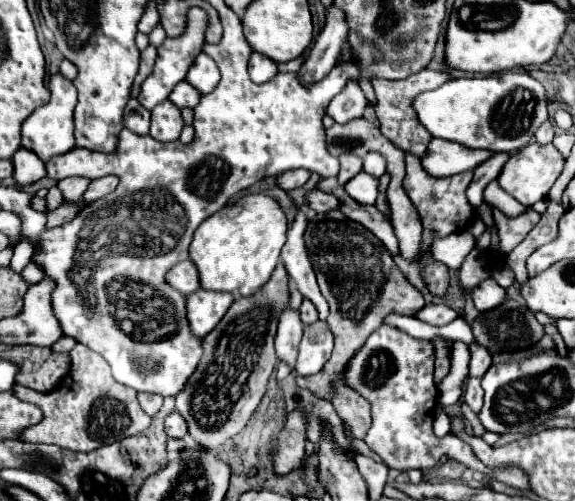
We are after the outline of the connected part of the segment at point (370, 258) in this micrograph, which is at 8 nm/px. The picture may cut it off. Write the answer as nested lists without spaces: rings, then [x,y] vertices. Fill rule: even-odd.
[[[340,211],[318,213],[308,223],[304,237],[310,261],[318,277],[320,291],[330,303],[328,325],[336,341],[332,357],[322,367],[322,371],[310,377],[296,377],[296,383],[300,387],[310,389],[316,397],[328,399],[334,405],[340,419],[350,427],[352,435],[364,439],[364,435],[370,429],[370,405],[368,401],[364,401],[364,397],[360,397],[356,391],[348,389],[342,383],[346,363],[362,347],[366,337],[382,325],[388,313],[414,315],[426,305],[426,301],[424,295],[394,265],[392,255],[382,245],[382,241],[378,241],[378,237],[374,237],[374,233],[370,233],[366,227],[344,217]],[[330,381],[336,381],[338,389],[332,389]]]

